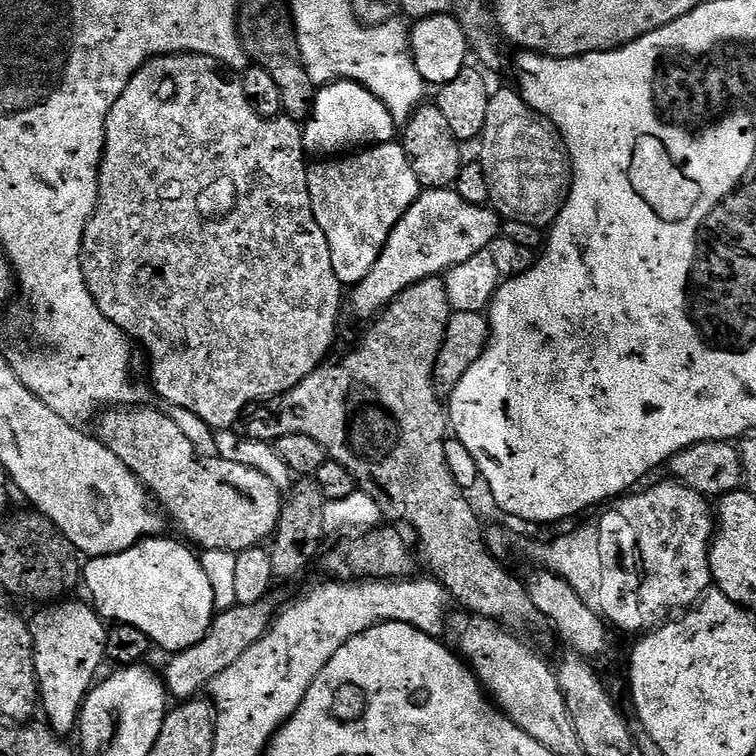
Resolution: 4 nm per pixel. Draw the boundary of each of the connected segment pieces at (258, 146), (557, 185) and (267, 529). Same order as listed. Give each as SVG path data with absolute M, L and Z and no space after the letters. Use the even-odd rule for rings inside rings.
M177 54L175 56L155 56L153 60L148 60L134 74L134 78L130 78L126 90L122 90L118 102L114 102L114 106L106 118L104 153L100 159L100 201L96 203L94 214L84 231L84 245L80 255L82 274L86 278L86 286L94 298L98 310L102 310L102 314L106 314L106 318L110 318L110 322L114 322L114 326L118 326L122 331L128 333L129 337L137 345L140 343L148 351L148 360L152 363L152 384L156 387L157 394L172 408L190 410L190 414L198 414L198 418L202 418L202 422L206 422L206 426L210 426L213 430L231 429L234 425L232 423L236 419L239 421L242 413L249 406L255 405L257 402L271 400L272 397L280 396L294 386L298 386L298 382L305 380L311 372L315 372L321 364L329 359L328 351L331 350L332 343L336 340L336 323L340 320L340 291L342 291L342 285L334 274L334 266L330 262L330 246L326 242L326 234L322 234L322 226L318 226L318 222L314 218L314 210L310 202L310 190L308 189L308 169L310 164L309 161L306 162L304 159L306 159L306 153L301 125L297 121L288 119L283 114L277 116L275 120L267 120L258 114L254 114L250 102L246 102L246 90L242 90L241 77L233 74L220 61L209 56Z
M500 88L497 92L495 89L488 97L484 135L478 141L480 147L478 161L485 171L491 207L505 221L530 222L530 226L547 229L556 223L562 206L568 200L568 191L572 188L572 163L562 134L558 134L554 122L535 112L520 97L519 91L509 88Z
M109 407L99 417L100 425L94 432L98 439L107 448L114 450L114 454L118 454L118 458L122 458L128 469L142 481L154 497L155 503L162 509L163 515L171 523L172 520L176 523L177 530L181 532L179 535L197 549L209 548L212 552L235 554L247 548L263 545L275 533L280 521L282 492L278 486L270 478L266 478L266 475L251 469L250 466L224 461L217 455L200 455L194 442L190 442L190 438L186 438L186 434L178 430L178 426L167 411L159 412L156 408L144 407Z

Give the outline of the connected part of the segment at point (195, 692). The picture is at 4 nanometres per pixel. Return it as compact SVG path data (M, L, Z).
M268 602L236 604L225 612L224 609L217 611L202 642L167 657L168 669L162 672L162 679L169 697L180 702L199 697L203 693L200 691L203 688L205 691L212 680L226 670L226 666L234 666L234 662L238 662L238 658L242 658L242 654L246 654L246 650L250 650L250 646L254 646L254 642L261 640L268 631L274 619L270 605Z

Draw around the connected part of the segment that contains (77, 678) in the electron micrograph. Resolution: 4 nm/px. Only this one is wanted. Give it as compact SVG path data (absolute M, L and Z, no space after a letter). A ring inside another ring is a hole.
M63 600L51 603L29 619L34 654L36 682L40 692L40 708L57 734L67 736L75 731L80 705L90 693L101 664L105 663L107 625L89 603Z

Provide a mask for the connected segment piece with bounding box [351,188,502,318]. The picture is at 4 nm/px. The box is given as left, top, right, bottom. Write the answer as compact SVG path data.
M429 188L421 191L420 196L410 206L410 210L406 210L406 214L392 231L370 274L366 274L366 278L362 278L359 284L351 289L353 310L360 316L375 317L392 301L398 300L401 292L405 292L410 286L439 277L447 273L448 269L474 258L474 254L487 250L490 242L494 242L494 238L501 235L501 232L501 217L491 207L471 204L452 188Z

